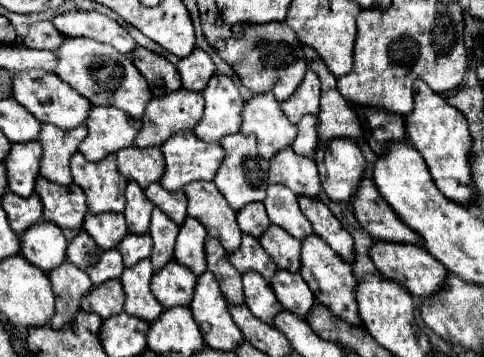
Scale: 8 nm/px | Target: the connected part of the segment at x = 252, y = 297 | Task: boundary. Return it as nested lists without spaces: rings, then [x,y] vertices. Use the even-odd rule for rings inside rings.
[[[246,271],[244,275],[244,295],[248,309],[264,323],[272,323],[272,317],[282,309],[270,283],[256,271]]]

